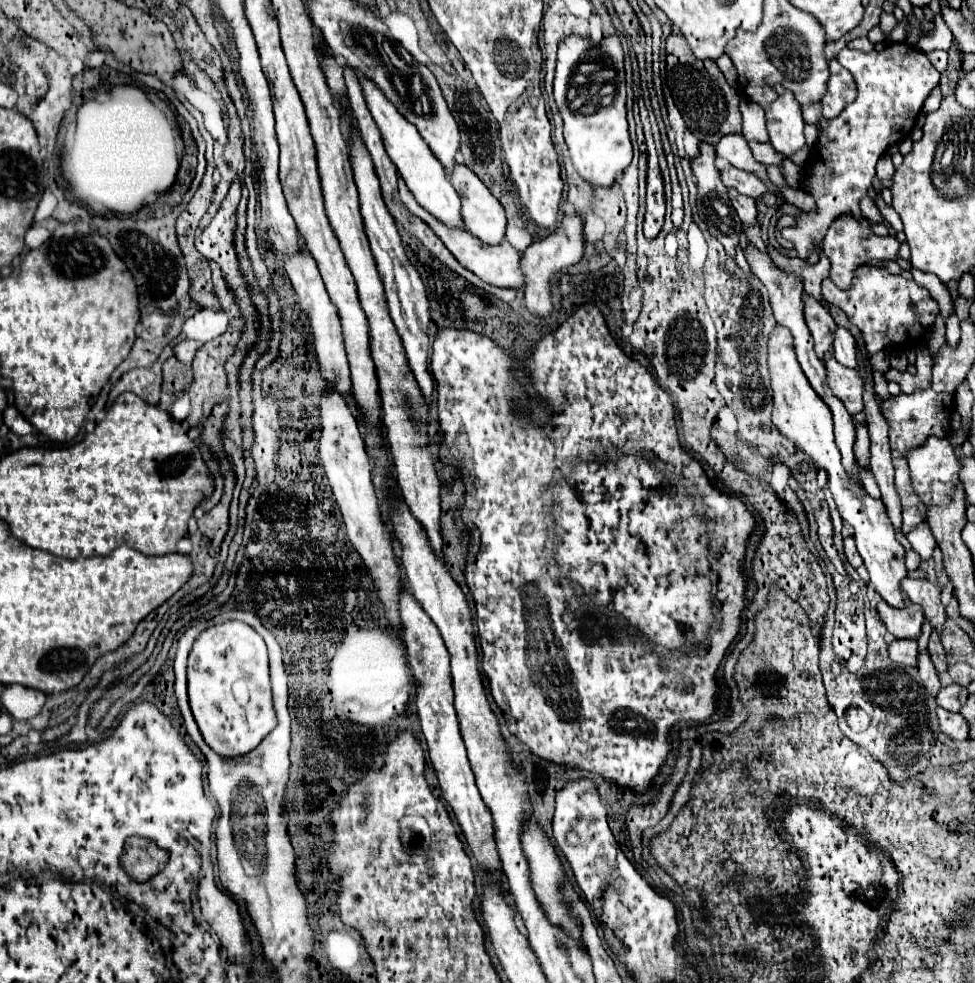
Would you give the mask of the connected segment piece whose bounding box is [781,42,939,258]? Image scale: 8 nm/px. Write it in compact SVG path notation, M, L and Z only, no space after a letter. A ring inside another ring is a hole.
M907 42L887 44L881 52L869 54L843 48L837 60L847 68L857 82L857 98L843 108L833 120L819 122L819 140L803 166L803 184L817 202L815 214L801 214L797 228L785 228L781 234L789 240L799 258L807 258L815 244L823 242L829 224L841 214L863 218L859 202L867 196L875 178L875 164L879 156L891 146L907 138L915 126L915 118L923 100L939 84L939 72L929 62L927 54Z

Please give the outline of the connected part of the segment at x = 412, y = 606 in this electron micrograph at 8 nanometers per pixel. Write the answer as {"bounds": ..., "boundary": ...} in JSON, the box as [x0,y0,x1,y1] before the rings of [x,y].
{"bounds":[399,586,501,872],"boundary":[[[405,586],[399,596],[399,616],[401,616],[401,630],[403,630],[403,642],[407,646],[409,666],[413,672],[413,678],[417,682],[417,696],[415,706],[421,722],[421,732],[427,740],[429,748],[429,760],[437,772],[437,780],[441,786],[441,796],[447,800],[451,810],[457,816],[457,822],[475,854],[475,860],[479,868],[491,868],[495,872],[501,872],[501,862],[495,850],[493,842],[493,820],[483,804],[479,790],[475,786],[475,776],[469,766],[465,744],[459,734],[459,720],[453,708],[453,688],[451,688],[451,672],[449,672],[449,654],[443,644],[443,638],[439,636],[439,628],[423,614],[423,608],[419,602],[415,602],[415,596]]]}

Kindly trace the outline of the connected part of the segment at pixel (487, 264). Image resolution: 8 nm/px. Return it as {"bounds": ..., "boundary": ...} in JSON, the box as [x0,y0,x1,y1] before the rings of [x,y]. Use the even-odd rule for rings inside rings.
{"bounds":[399,178,523,288],"boundary":[[[399,178],[399,196],[401,196],[401,202],[415,214],[419,216],[439,238],[441,242],[447,246],[447,250],[457,258],[457,262],[461,266],[465,266],[467,270],[471,270],[475,276],[479,276],[481,280],[485,280],[487,284],[493,284],[493,286],[501,286],[501,288],[521,288],[523,286],[523,274],[519,272],[519,260],[521,260],[521,254],[509,246],[509,242],[501,242],[497,246],[489,246],[489,244],[483,244],[479,242],[479,238],[475,238],[473,234],[469,232],[463,232],[463,230],[451,230],[447,226],[443,226],[443,222],[439,222],[437,218],[433,218],[427,210],[423,210],[413,194],[409,192],[409,188],[405,186],[403,178]]]}

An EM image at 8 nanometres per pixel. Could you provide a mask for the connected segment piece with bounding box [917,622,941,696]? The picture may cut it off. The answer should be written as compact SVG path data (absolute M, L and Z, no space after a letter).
M925 622L923 624L923 634L917 640L919 642L919 664L917 664L917 668L919 668L919 676L921 676L923 686L929 690L929 694L935 696L941 690L941 682L939 682L937 670L935 670L935 666L933 666L929 654L927 654L927 640L929 640L931 630L933 630L933 626L929 622Z

